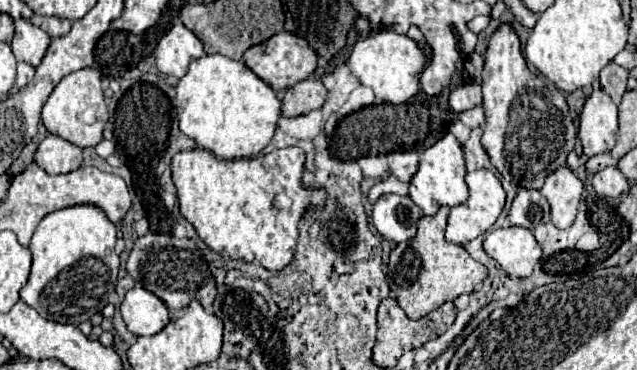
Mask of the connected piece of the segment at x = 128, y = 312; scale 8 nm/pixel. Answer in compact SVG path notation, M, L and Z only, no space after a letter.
M140 286L126 292L120 304L120 314L126 328L136 336L154 336L170 320L164 302Z

